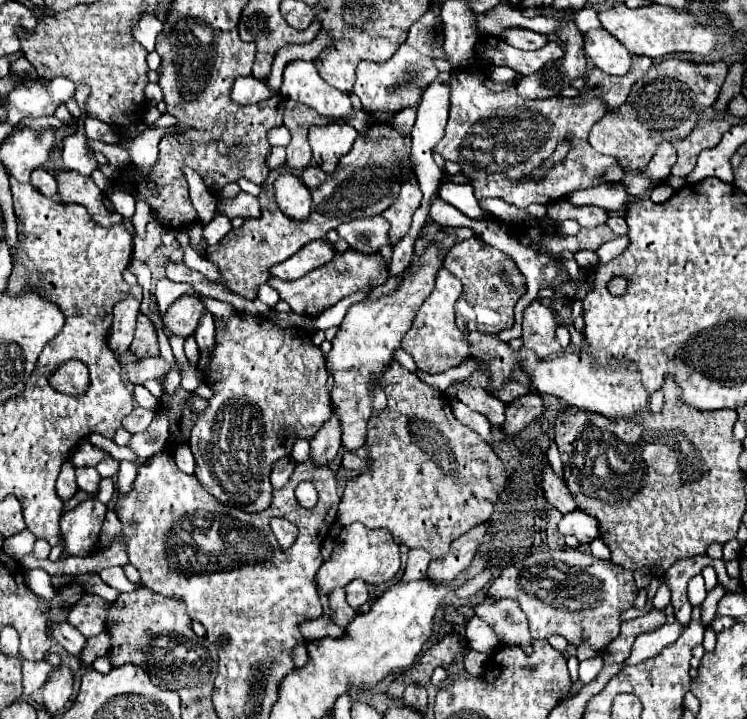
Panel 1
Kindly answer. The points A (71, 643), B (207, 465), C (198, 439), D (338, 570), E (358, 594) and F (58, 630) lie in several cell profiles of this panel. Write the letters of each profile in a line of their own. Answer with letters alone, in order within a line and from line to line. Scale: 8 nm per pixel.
A F
B C
D
E

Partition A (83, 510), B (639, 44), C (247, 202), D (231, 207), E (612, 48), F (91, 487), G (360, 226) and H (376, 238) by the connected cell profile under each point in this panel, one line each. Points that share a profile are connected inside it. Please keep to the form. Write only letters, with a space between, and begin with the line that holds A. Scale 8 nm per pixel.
A
B
C D
E
F
G H

